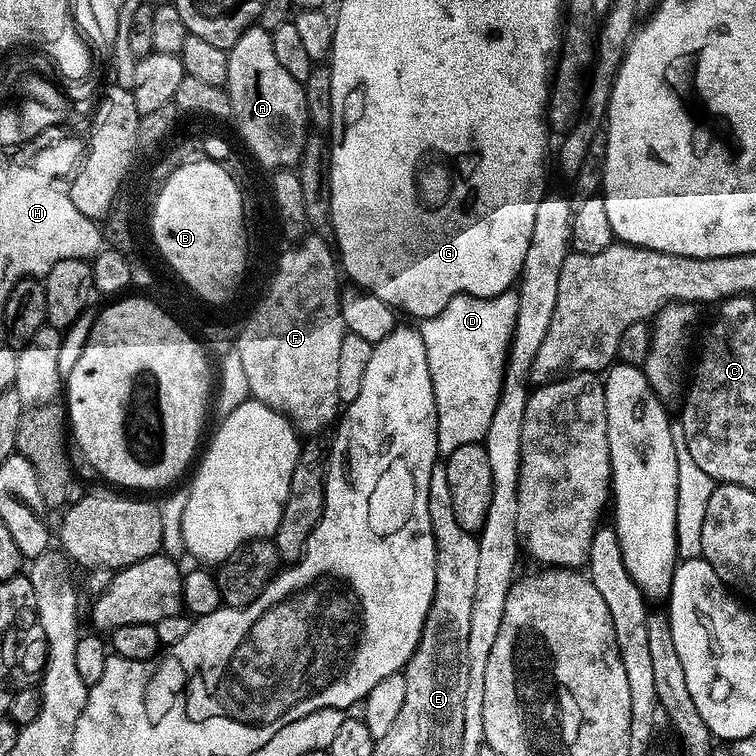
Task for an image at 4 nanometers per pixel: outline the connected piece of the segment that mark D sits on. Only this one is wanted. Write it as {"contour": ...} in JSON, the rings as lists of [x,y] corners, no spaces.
{"contour":[[[512,290],[497,296],[456,296],[438,315],[427,317],[419,325],[434,386],[438,414],[438,453],[441,457],[446,458],[458,450],[458,446],[481,443],[488,432],[490,418],[494,418],[494,406],[504,384],[506,365],[509,363],[508,347],[514,344],[512,335],[518,318],[518,300],[519,295]]]}

